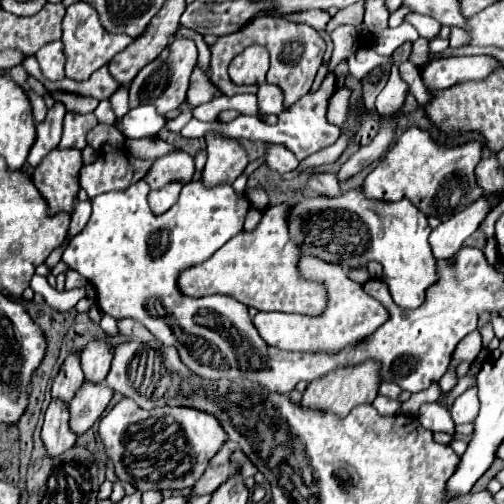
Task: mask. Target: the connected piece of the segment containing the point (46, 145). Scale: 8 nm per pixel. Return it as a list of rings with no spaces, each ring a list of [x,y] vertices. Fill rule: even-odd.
[[[54,102],[52,108],[48,108],[46,118],[42,122],[36,122],[36,140],[30,148],[28,162],[30,166],[38,166],[38,160],[50,150],[56,148],[60,142],[60,130],[62,130],[62,116],[66,114],[66,108],[62,102]]]

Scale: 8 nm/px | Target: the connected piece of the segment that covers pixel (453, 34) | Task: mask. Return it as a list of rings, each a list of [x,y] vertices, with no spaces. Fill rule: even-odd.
[[[450,26],[450,46],[452,48],[460,48],[466,46],[466,32],[458,26]]]

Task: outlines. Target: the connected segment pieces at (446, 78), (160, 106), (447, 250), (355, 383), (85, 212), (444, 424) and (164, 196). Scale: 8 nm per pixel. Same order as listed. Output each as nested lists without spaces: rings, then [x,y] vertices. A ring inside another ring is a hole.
[[[462,56],[462,58],[442,58],[432,60],[422,71],[421,77],[426,88],[446,90],[468,80],[484,80],[490,72],[498,70],[500,60],[494,56]]]
[[[174,40],[170,44],[170,56],[168,60],[154,60],[146,64],[138,76],[130,84],[130,108],[136,108],[140,104],[152,104],[160,114],[166,114],[170,110],[176,110],[180,102],[186,98],[188,80],[196,66],[196,44],[194,40]]]
[[[482,196],[470,208],[464,208],[458,212],[458,216],[452,216],[450,220],[442,222],[436,230],[430,234],[430,246],[436,258],[452,258],[454,252],[464,244],[464,240],[476,232],[480,222],[486,218],[486,214],[492,210],[494,200],[498,196]]]
[[[362,362],[354,368],[340,368],[338,372],[332,372],[330,376],[324,376],[322,380],[310,382],[300,406],[320,410],[320,412],[332,412],[338,418],[346,416],[352,408],[360,404],[372,404],[372,400],[378,396],[378,362]]]
[[[90,198],[80,200],[80,202],[76,204],[74,214],[72,214],[72,224],[70,224],[70,230],[68,230],[70,238],[72,238],[74,234],[78,234],[78,232],[86,226],[86,222],[88,222],[90,214],[92,214],[92,200],[90,200]]]
[[[436,402],[422,404],[420,410],[418,410],[418,414],[416,414],[416,418],[426,429],[432,432],[446,432],[452,434],[454,438],[454,422],[450,420],[448,410],[442,408],[440,404],[436,404]]]
[[[170,182],[158,190],[152,190],[148,194],[148,202],[150,202],[150,208],[154,214],[162,214],[166,212],[176,200],[178,200],[178,194],[182,190],[182,182]]]

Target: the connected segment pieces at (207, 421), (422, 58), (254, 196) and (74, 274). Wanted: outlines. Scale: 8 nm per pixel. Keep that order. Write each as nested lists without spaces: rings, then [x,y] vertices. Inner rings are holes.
[[[122,398],[102,420],[100,440],[114,464],[120,482],[130,482],[136,490],[182,490],[192,488],[208,466],[210,456],[218,452],[226,434],[220,422],[198,408],[164,406],[142,410],[130,398]],[[178,458],[190,458],[188,462]],[[142,466],[142,468],[140,468]]]
[[[418,38],[416,42],[414,42],[414,48],[412,48],[412,54],[410,54],[410,60],[418,66],[418,68],[422,68],[424,64],[428,64],[430,62],[430,50],[428,50],[428,40],[424,40],[424,38]]]
[[[246,188],[247,198],[249,199],[251,206],[258,208],[258,210],[265,210],[270,203],[267,192],[262,188],[250,189]]]
[[[69,269],[66,272],[65,290],[80,288],[80,286],[84,286],[85,284],[87,284],[87,280],[77,271]]]

